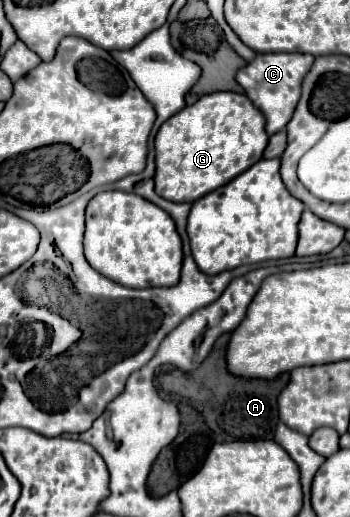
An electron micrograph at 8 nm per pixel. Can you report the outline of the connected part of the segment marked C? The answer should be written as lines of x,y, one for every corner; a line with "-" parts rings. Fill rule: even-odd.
257,53
257,57
237,73
237,83
245,89
251,103
265,115
267,127
287,127
299,103
301,83
313,61
315,57
307,53

